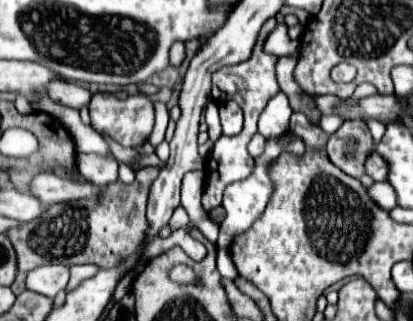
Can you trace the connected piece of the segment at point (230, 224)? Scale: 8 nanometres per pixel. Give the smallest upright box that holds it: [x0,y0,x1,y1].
[217,136,305,248]

